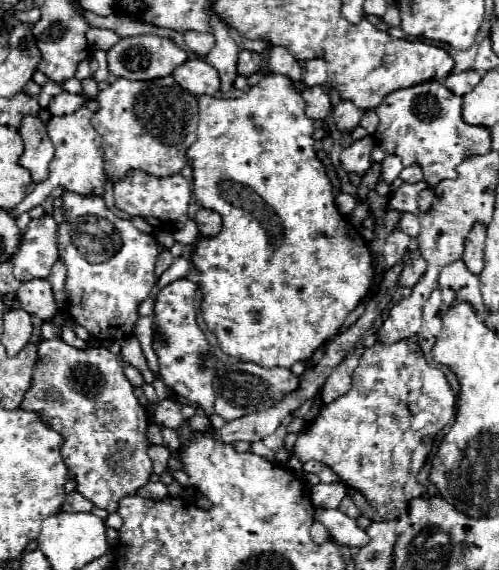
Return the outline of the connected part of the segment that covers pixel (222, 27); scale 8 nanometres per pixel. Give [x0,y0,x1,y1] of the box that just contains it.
[205,17,239,91]

